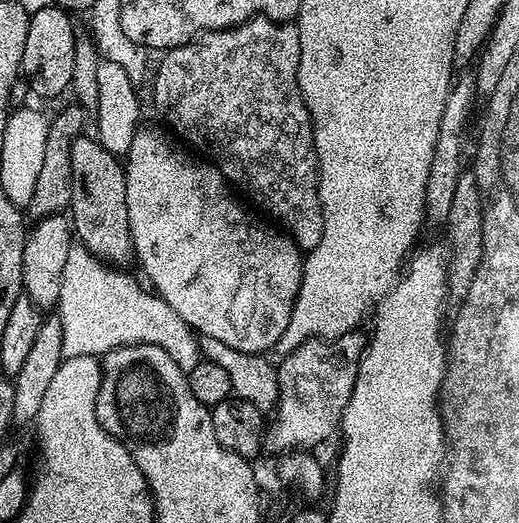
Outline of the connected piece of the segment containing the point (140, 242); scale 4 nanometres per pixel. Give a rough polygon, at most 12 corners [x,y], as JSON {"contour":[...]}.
{"contour":[[170,132],[125,154],[131,248],[196,334],[276,348],[286,232]]}

